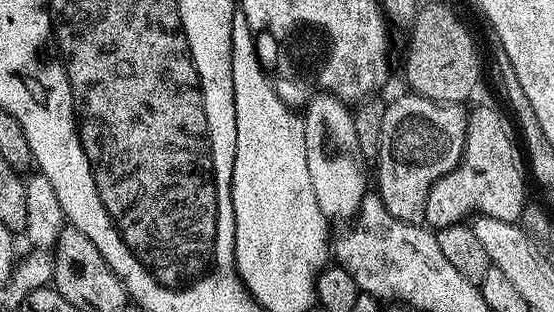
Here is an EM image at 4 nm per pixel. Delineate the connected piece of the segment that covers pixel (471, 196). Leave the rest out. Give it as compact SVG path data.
M481 104L468 113L461 161L431 185L425 199L423 220L430 229L460 224L474 214L503 218L503 222L522 219L527 203L527 160L514 121L502 112L489 104Z

